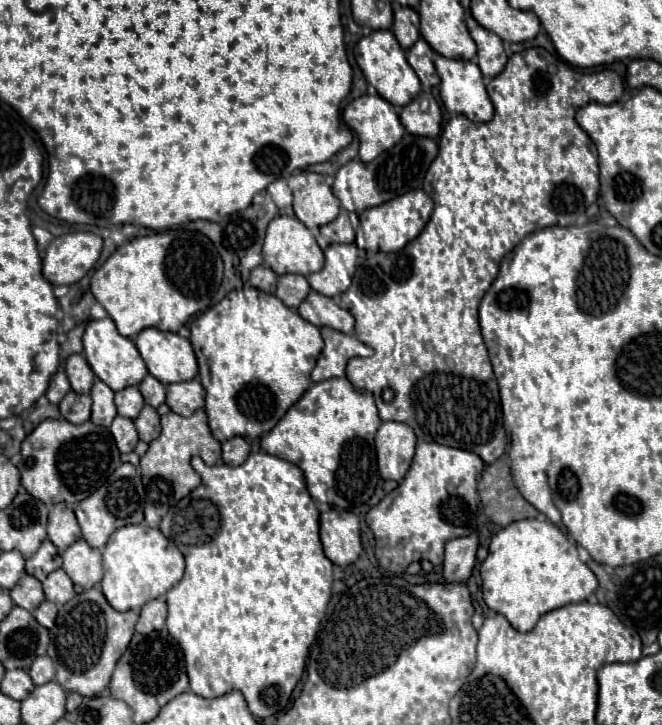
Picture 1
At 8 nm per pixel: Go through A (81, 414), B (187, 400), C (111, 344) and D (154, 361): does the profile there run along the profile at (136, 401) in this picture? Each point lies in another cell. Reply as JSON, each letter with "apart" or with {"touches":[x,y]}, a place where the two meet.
{"A":"apart","B":"apart","C":{"touches":[126,387]},"D":"apart"}

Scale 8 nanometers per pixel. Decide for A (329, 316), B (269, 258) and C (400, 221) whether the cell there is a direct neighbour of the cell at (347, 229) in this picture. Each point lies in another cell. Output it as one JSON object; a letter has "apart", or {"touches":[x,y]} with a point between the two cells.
{"A":"apart","B":{"touches":[318,243]},"C":{"touches":[355,228]}}

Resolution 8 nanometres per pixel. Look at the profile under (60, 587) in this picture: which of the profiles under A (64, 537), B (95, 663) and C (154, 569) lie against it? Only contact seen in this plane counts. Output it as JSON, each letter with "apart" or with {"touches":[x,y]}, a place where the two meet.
{"A":"apart","B":{"touches":[68,600]},"C":"apart"}

